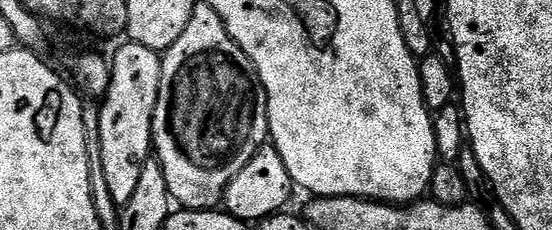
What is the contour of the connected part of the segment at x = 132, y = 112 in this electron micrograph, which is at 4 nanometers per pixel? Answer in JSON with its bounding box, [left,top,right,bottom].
[98,40,162,207]

